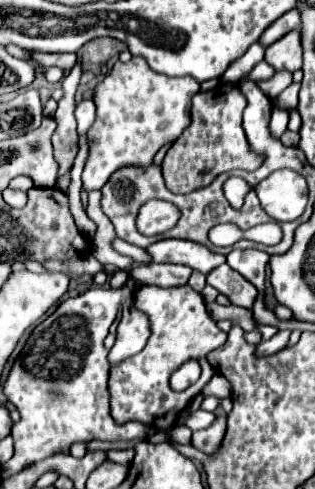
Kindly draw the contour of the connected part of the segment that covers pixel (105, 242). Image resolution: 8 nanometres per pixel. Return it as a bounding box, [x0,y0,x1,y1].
[87,191,133,269]

